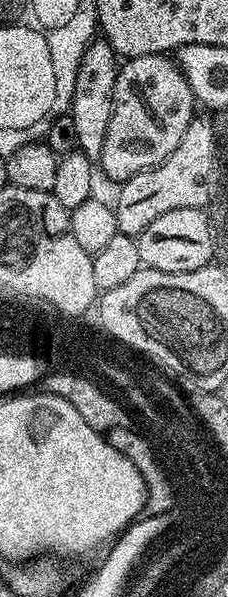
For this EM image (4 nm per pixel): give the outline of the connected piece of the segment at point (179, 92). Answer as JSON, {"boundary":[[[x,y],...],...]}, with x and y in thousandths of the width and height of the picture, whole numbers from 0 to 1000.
{"boundary":[[[658,90],[553,99],[504,119],[496,168],[496,194],[461,224],[461,248],[443,248],[443,261],[425,271],[430,276],[452,276],[456,288],[504,308],[561,305],[583,295],[662,285],[675,278],[702,278],[759,255],[759,248],[794,241],[838,199],[864,191],[864,169],[833,151],[829,134],[807,127],[772,99],[732,90]]]}

